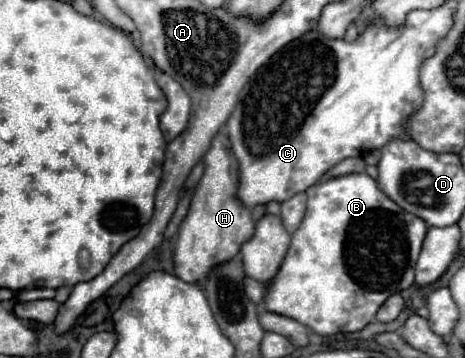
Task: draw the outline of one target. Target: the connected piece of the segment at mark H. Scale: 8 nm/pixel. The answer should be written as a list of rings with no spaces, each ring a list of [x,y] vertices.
[[[219,132],[209,152],[205,154],[205,174],[197,184],[195,196],[191,200],[191,208],[187,218],[179,228],[179,238],[175,246],[175,274],[185,282],[203,284],[203,278],[211,272],[211,266],[219,266],[219,262],[229,262],[235,258],[255,232],[255,222],[251,220],[251,210],[245,208],[237,198],[237,160],[231,152],[229,138]]]

